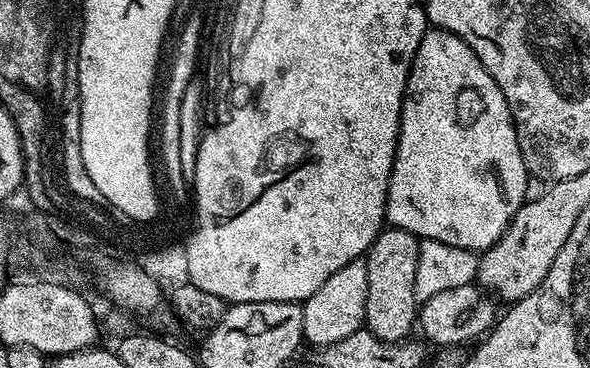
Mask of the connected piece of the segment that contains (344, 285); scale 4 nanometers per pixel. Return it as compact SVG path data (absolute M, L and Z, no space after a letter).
M355 257L350 263L345 263L343 269L335 269L322 279L321 284L304 300L303 313L304 342L310 343L313 349L320 349L327 345L335 345L335 341L343 341L343 337L351 337L351 333L365 327L365 310L367 309L367 265L364 258Z

